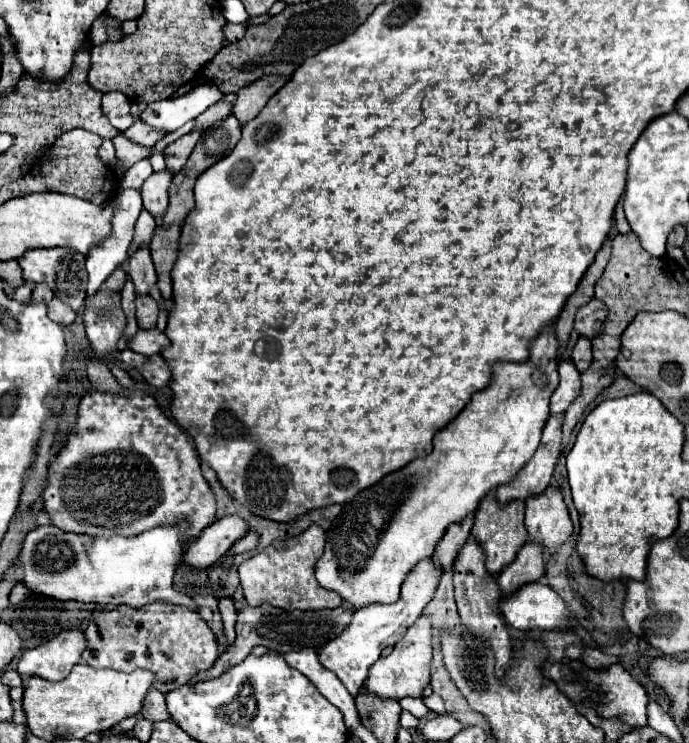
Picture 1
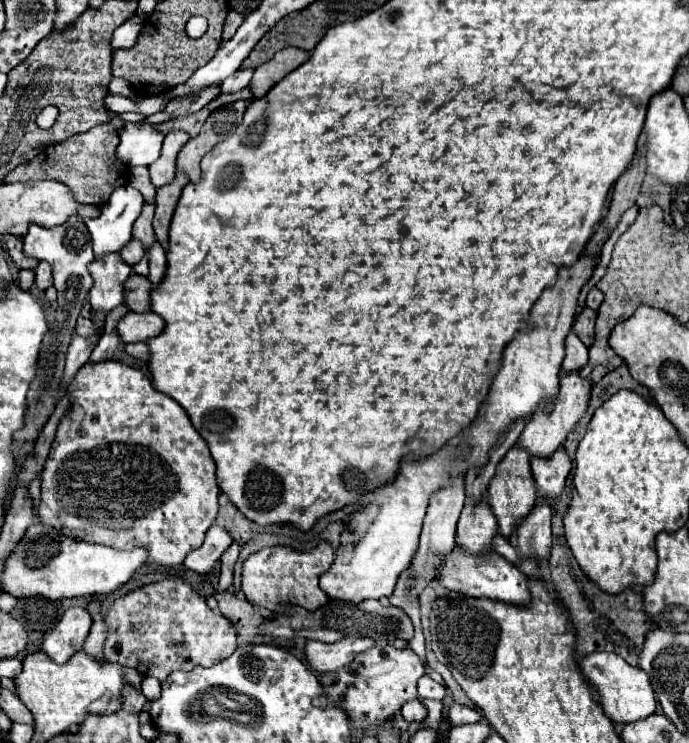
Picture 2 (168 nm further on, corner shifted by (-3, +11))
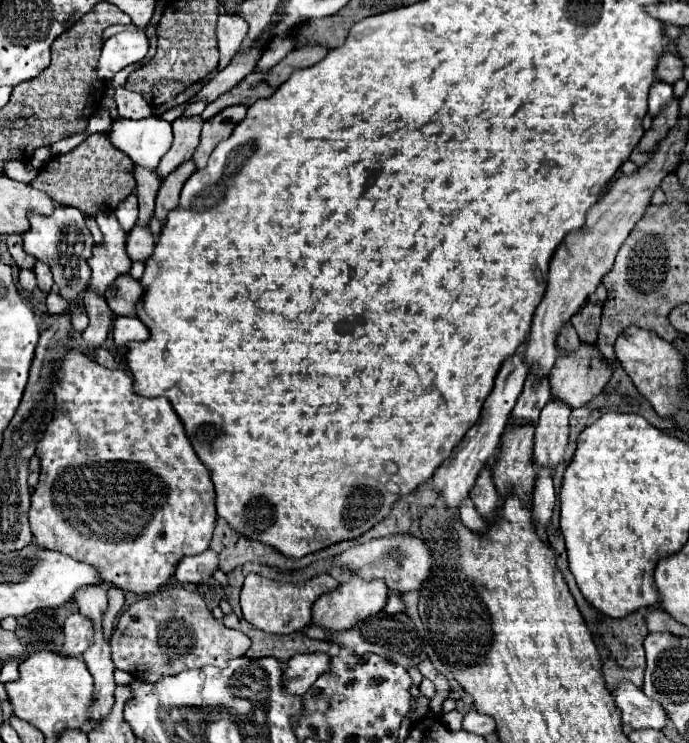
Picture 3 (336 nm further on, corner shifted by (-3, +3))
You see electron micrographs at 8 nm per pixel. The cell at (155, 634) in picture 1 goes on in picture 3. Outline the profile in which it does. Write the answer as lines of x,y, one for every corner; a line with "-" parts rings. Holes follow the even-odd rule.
170,587
170,589
162,589
152,597
132,603
120,615
110,645
112,645
112,661
116,669
128,671
130,675
142,681
158,681
160,677
178,675
180,671
192,669
192,667
198,667
198,669
206,665
226,667
230,659
242,657
250,649
250,639
244,633
228,629
222,623
218,623
210,613
210,609
206,607
206,601
198,593
190,593
182,587

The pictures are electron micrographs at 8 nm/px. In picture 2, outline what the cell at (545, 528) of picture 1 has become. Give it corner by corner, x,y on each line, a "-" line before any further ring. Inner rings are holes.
560,447
550,459
540,459
540,457
532,459
530,467
532,467
534,481
536,481
538,497
542,501
552,501
552,503
560,501
570,467
572,467
564,449

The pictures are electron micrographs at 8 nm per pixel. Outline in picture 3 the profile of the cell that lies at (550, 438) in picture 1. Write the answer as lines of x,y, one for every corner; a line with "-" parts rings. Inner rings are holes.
580,343
580,347
576,351
558,355
558,359
554,363
554,369
550,371
550,377
548,377
550,387
552,387
552,397
562,399
572,409
582,407
604,389
604,385
612,377
612,371
614,371
614,365
604,361
604,357
602,357
602,353
598,353
596,345

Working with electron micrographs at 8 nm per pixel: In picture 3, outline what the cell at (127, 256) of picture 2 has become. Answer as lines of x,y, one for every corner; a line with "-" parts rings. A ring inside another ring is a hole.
136,225
128,233
126,249
128,249
128,255
130,255
132,261
146,261
152,255
154,245
156,245
156,239
154,239
154,235
152,235
152,231
148,227

